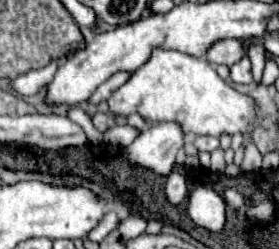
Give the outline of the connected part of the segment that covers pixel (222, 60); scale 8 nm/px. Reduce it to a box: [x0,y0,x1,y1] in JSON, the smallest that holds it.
[206,38,246,66]

